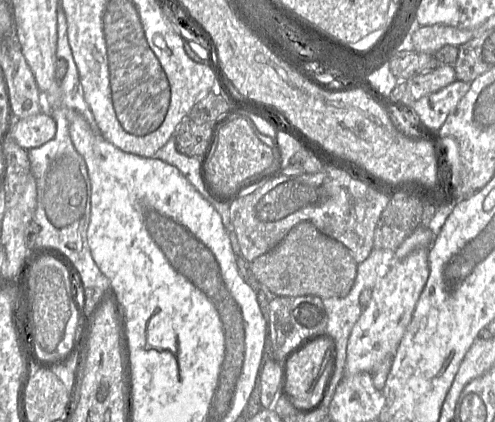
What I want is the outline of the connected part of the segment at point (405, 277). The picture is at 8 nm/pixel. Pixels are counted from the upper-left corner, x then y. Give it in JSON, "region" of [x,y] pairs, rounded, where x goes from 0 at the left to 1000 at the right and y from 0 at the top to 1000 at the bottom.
{"region":[[[844,588],[792,630],[752,682],[752,704],[713,773],[703,803],[699,886],[745,882],[776,853],[792,853],[867,654],[865,588]]]}

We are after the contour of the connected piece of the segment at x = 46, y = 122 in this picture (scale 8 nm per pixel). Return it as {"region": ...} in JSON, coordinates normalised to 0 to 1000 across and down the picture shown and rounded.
{"region":[[[99,263],[46,282],[20,296],[20,322],[51,355],[77,351],[113,320],[115,301]]]}

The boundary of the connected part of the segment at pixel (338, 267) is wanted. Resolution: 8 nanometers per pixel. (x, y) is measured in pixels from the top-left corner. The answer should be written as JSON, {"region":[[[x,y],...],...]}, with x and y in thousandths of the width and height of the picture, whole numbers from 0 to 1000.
{"region":[[[628,526],[596,533],[547,595],[505,623],[517,661],[562,701],[697,704],[717,668],[723,623],[691,576],[646,550]]]}

